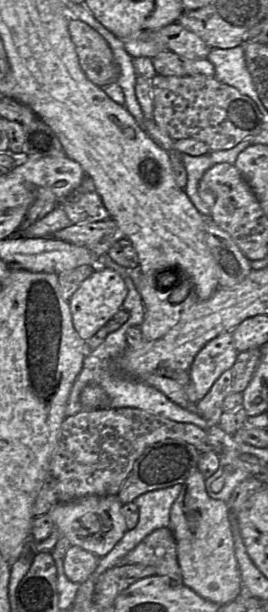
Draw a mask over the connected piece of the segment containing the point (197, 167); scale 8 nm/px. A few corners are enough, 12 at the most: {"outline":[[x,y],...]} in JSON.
{"outline":[[179,154],[187,171],[185,193],[203,216],[210,210],[199,196],[199,183],[215,163],[205,155]]}

